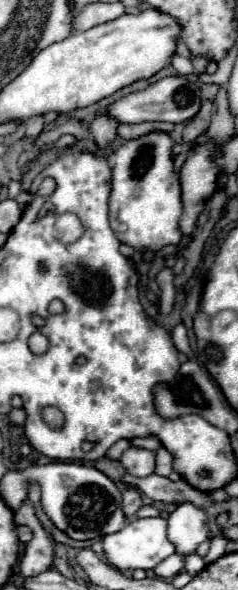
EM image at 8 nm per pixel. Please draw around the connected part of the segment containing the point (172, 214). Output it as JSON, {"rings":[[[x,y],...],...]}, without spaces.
{"rings":[[[149,132],[141,138],[125,142],[121,148],[117,148],[109,156],[111,164],[111,198],[109,198],[109,220],[115,236],[139,252],[143,250],[161,250],[163,246],[169,244],[179,244],[181,242],[181,232],[179,232],[179,216],[181,216],[181,182],[179,174],[175,172],[173,166],[173,150],[175,140],[165,134],[165,132]]]}

